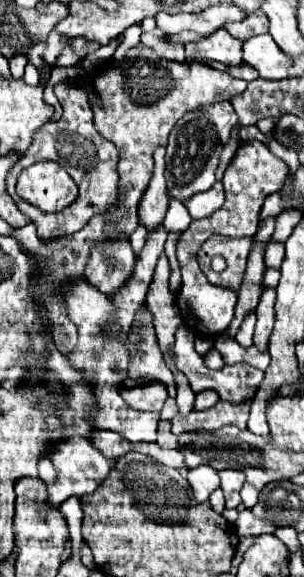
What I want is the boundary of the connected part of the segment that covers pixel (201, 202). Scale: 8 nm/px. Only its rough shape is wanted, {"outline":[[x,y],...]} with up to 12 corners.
{"outline":[[223,185],[191,196],[183,204],[193,220],[213,214],[223,205]]}

